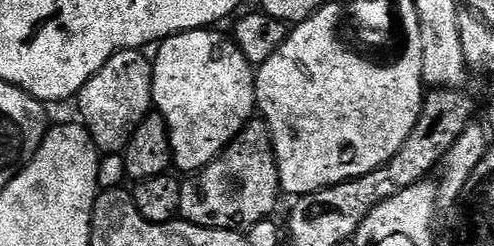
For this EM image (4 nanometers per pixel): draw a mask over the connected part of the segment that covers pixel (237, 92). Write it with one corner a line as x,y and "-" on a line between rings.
204,28
172,34
158,43
159,51
153,54
154,109
165,120
171,141
171,161
174,169
184,170
191,176
207,167
227,145
243,131
256,113
255,76
253,63
241,52
234,37
218,34
218,29

